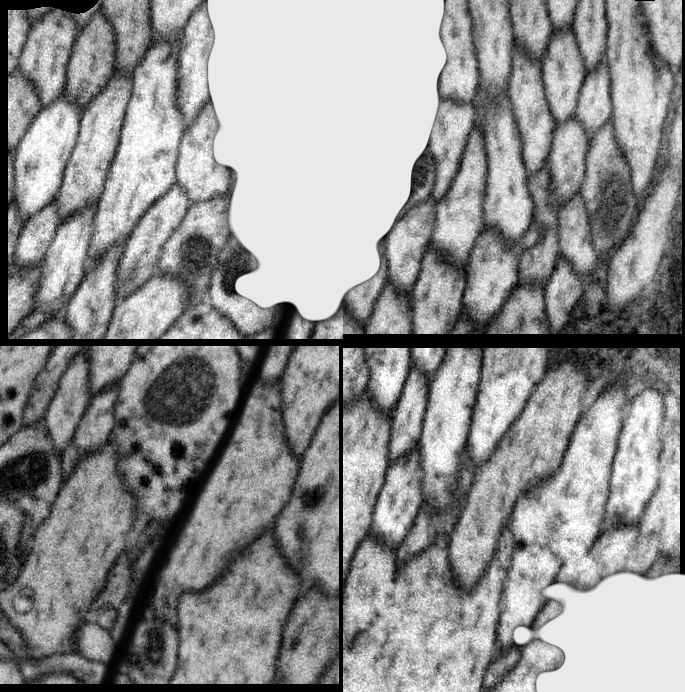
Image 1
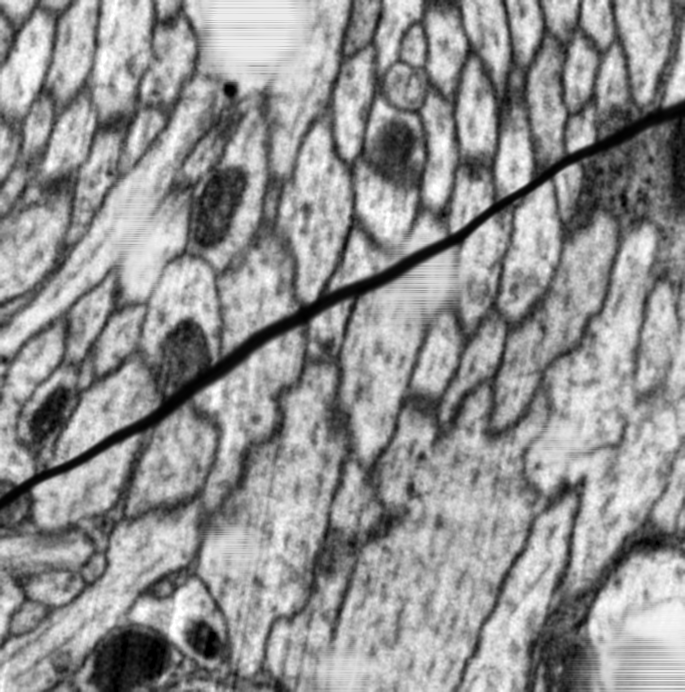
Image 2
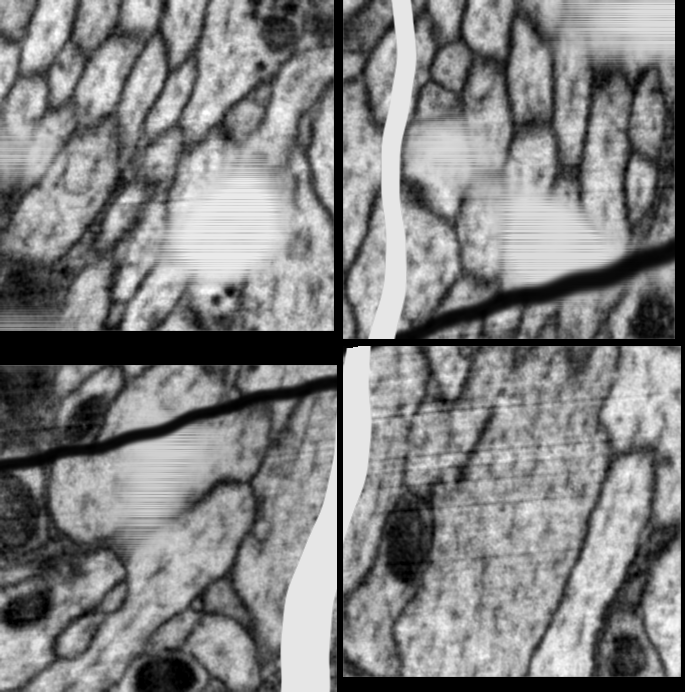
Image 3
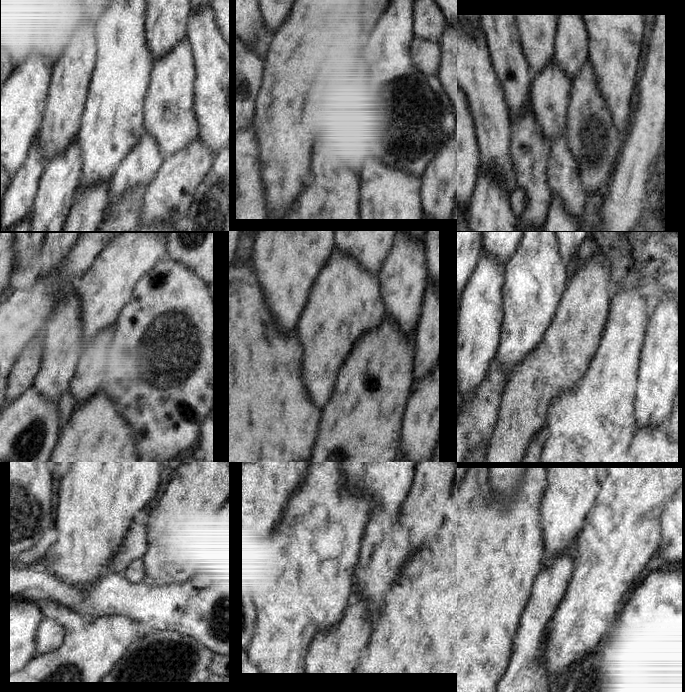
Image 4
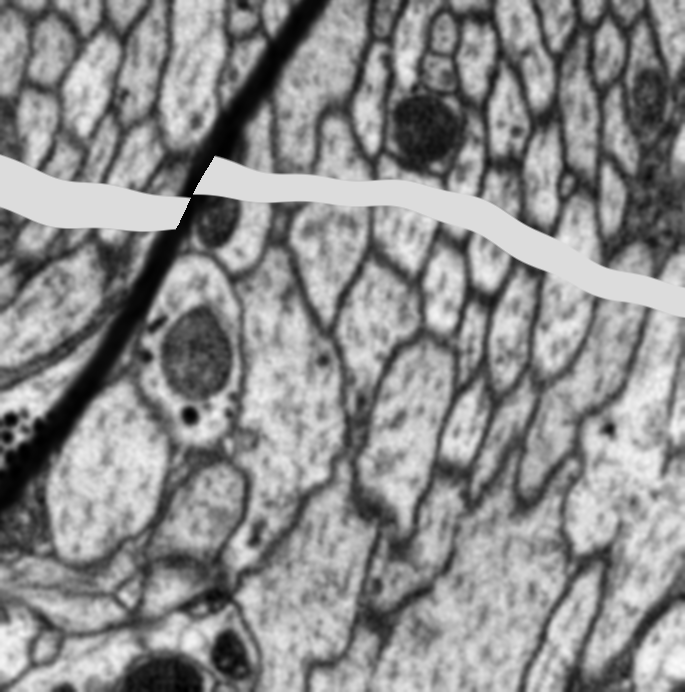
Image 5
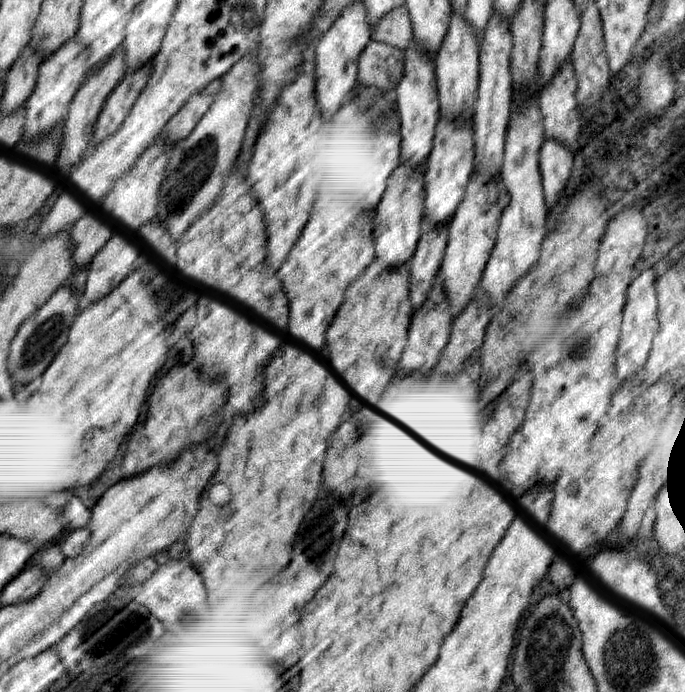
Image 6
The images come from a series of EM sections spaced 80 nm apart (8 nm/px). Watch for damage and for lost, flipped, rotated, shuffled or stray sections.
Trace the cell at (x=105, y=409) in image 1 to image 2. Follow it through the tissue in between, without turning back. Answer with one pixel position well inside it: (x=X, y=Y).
(x=118, y=341)

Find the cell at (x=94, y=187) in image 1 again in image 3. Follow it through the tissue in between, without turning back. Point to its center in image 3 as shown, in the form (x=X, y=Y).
(x=97, y=18)

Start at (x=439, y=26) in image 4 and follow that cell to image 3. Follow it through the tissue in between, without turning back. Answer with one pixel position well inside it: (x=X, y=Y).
(x=454, y=64)

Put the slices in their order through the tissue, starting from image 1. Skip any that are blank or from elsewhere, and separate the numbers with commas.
1, 4, 5, 2, 6, 3

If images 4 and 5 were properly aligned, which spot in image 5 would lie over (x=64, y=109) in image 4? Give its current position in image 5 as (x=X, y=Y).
(x=131, y=109)

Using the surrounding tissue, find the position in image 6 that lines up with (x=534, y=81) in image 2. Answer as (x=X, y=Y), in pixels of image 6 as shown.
(x=513, y=64)

